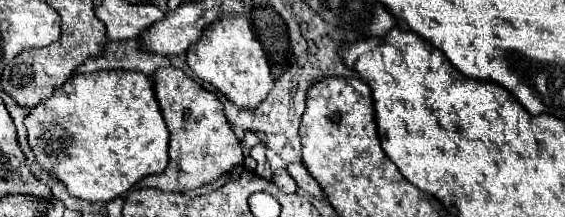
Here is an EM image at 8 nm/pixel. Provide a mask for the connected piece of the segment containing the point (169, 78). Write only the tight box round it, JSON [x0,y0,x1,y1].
[138,67,244,193]

